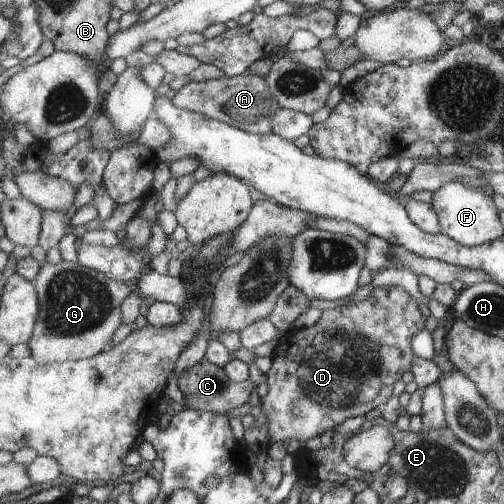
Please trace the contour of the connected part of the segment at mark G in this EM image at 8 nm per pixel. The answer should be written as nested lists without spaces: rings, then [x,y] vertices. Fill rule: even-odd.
[[[44,262],[34,281],[41,310],[35,332],[29,340],[30,356],[41,364],[85,360],[111,349],[115,334],[123,324],[123,302],[133,292],[130,283],[117,282],[77,262]]]

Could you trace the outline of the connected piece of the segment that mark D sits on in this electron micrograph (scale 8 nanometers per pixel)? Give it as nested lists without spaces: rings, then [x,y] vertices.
[[[375,287],[363,302],[324,310],[315,324],[291,331],[289,336],[287,336],[287,340],[283,342],[283,348],[285,348],[283,360],[274,359],[271,368],[267,372],[269,391],[259,402],[268,418],[267,426],[271,442],[281,442],[283,444],[291,440],[305,442],[310,438],[321,436],[323,432],[335,432],[335,429],[340,424],[343,424],[349,418],[353,418],[353,416],[367,414],[367,412],[371,412],[373,408],[377,408],[381,404],[385,406],[393,398],[391,396],[393,394],[393,386],[403,378],[405,372],[412,372],[411,368],[414,367],[416,356],[413,354],[413,348],[411,348],[411,338],[425,328],[425,319],[425,316],[421,314],[421,310],[419,310],[419,306],[417,306],[417,300],[402,287]]]

